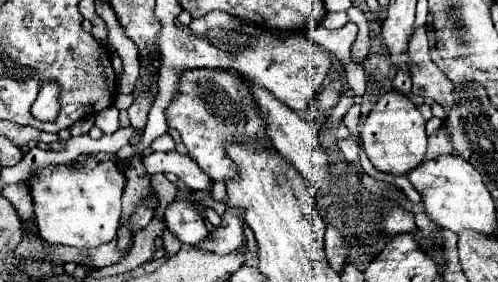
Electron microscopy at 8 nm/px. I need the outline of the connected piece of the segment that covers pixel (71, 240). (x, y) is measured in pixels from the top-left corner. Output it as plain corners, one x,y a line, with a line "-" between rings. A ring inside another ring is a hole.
94,153
82,167
74,167
72,163
46,167
30,179
30,185
38,231
48,243
96,247
116,237
120,227
120,197
126,185
116,155

